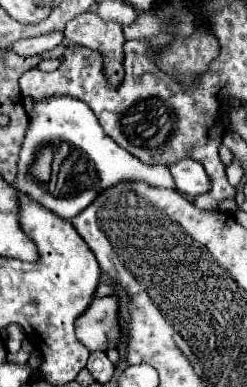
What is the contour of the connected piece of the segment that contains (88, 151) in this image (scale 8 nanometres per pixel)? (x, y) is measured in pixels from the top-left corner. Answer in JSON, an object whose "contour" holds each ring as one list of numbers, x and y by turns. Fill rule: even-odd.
{"contour":[[50,97,48,101,36,103,18,161,16,185,20,191,30,195,34,201,40,201,40,205,52,209,56,215,72,219,78,213,82,213,102,191,126,181,144,181,150,187,176,189,166,165,146,165,138,161,138,157,124,151,120,145,116,145,102,131,92,109,82,101,72,97],[60,143,70,145,70,157,74,157,74,161,68,161,68,169,64,169,66,173,60,173,56,183,38,183,36,177,30,173,30,167,36,161,36,151,40,151,42,145]]}

